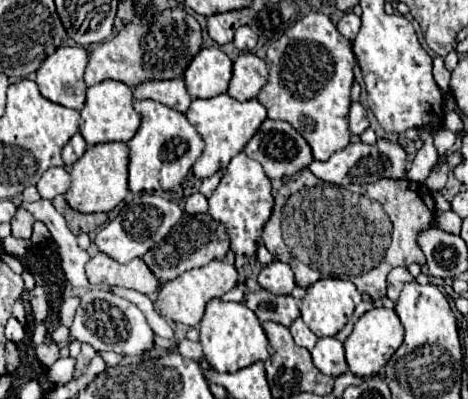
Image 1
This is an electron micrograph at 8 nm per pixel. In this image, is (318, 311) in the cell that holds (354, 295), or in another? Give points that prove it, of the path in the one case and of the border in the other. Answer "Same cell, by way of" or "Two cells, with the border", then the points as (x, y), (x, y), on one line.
Same cell, by way of (344, 290)

